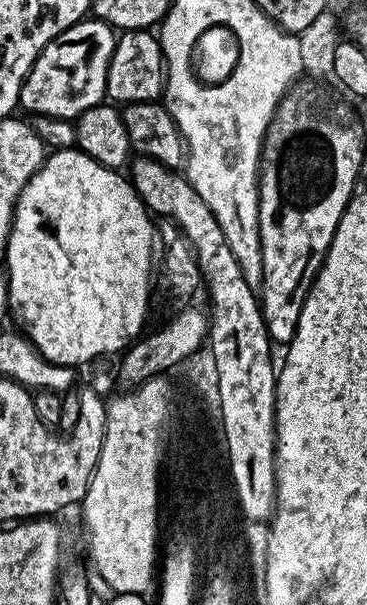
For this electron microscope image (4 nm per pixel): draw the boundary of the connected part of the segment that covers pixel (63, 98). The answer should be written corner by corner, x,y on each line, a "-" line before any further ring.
94,16
65,28
65,32
61,32
61,36
54,38
41,52
41,56
37,56
19,93
19,106
22,109
32,110
32,115
35,116
43,115
74,120
81,112
100,105
107,92
109,60
113,56
116,37
116,31
112,27
100,22

